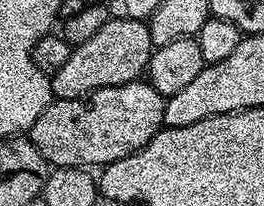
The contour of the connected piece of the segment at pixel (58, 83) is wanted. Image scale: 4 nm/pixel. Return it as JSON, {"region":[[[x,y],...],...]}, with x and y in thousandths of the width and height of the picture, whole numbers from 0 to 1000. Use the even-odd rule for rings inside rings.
{"region":[[[417,83],[405,121],[360,160],[360,180],[288,214],[239,335],[193,369],[205,466],[223,481],[299,481],[383,422],[523,398],[553,359],[583,243],[553,97]]]}

